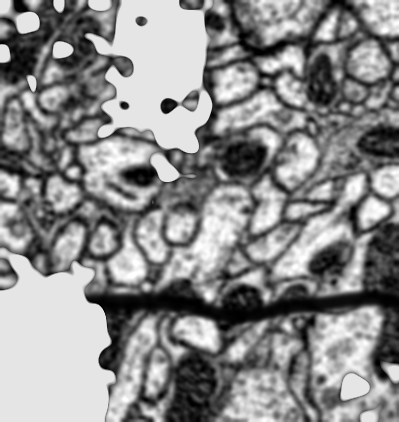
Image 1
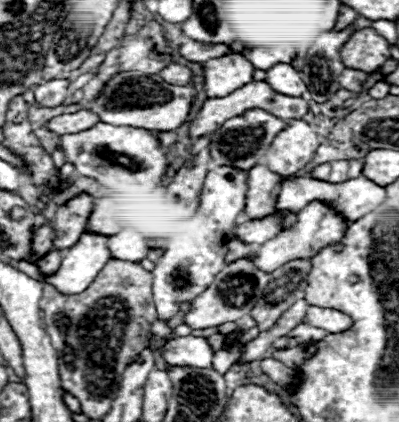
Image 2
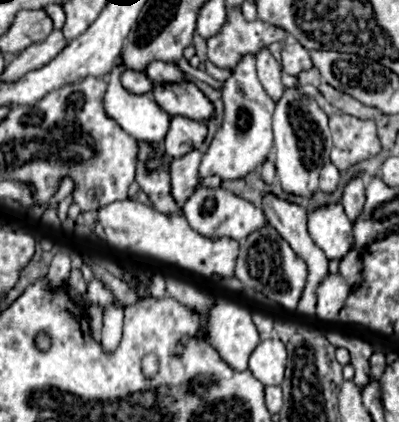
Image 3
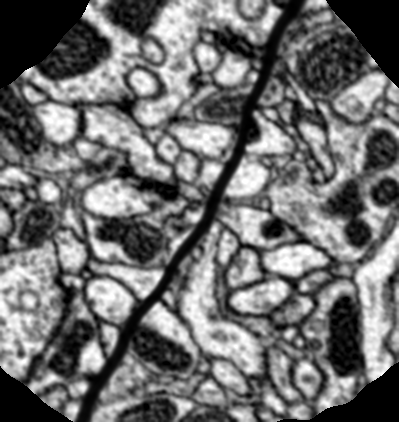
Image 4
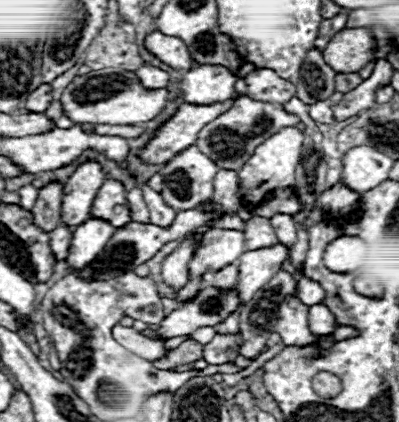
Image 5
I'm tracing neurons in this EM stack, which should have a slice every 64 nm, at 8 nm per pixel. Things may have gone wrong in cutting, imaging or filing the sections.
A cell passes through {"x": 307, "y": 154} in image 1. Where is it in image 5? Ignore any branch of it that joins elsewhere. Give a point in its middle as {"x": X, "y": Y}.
{"x": 273, "y": 166}

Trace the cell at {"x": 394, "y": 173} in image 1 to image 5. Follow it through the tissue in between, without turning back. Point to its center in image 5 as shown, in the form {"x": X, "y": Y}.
{"x": 364, "y": 168}

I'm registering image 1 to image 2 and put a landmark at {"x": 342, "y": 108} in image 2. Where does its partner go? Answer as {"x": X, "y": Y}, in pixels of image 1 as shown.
{"x": 342, "y": 122}

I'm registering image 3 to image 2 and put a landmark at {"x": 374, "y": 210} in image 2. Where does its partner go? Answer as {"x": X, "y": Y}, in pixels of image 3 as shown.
{"x": 223, "y": 367}

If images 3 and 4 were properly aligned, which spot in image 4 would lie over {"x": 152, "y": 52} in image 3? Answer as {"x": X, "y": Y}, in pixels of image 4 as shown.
{"x": 326, "y": 312}

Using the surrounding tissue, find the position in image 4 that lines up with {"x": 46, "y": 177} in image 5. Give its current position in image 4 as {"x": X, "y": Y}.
{"x": 265, "y": 337}

